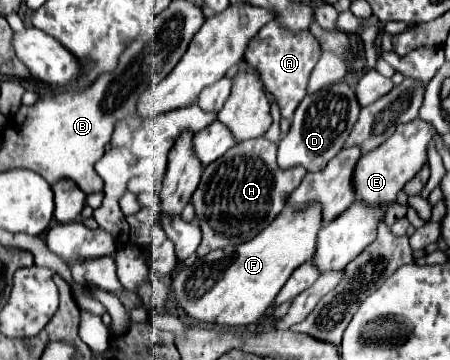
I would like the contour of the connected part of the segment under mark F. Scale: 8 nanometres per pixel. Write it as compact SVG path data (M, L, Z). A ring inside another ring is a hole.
M317 205L299 213L285 207L255 239L211 251L191 267L181 267L171 283L177 305L199 323L217 323L231 329L257 323L291 273L313 257L315 237L321 225Z

